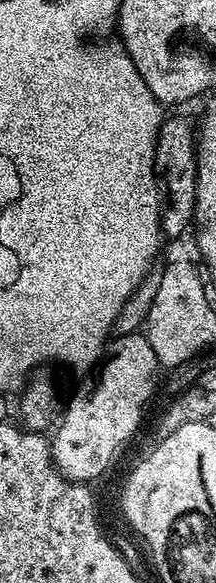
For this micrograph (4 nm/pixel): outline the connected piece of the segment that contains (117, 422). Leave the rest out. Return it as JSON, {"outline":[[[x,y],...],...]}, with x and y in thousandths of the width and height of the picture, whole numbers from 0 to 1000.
{"outline":[[[671,571],[556,576],[514,595],[514,607],[463,624],[444,638],[449,659],[398,678],[356,678],[319,691],[319,700],[278,714],[259,727],[264,741],[236,746],[245,791],[269,808],[343,828],[426,830],[426,822],[458,823],[491,813],[514,786],[556,782],[583,770],[579,758],[653,732],[653,717],[671,712],[671,696],[727,664],[736,624],[718,604]]]}

